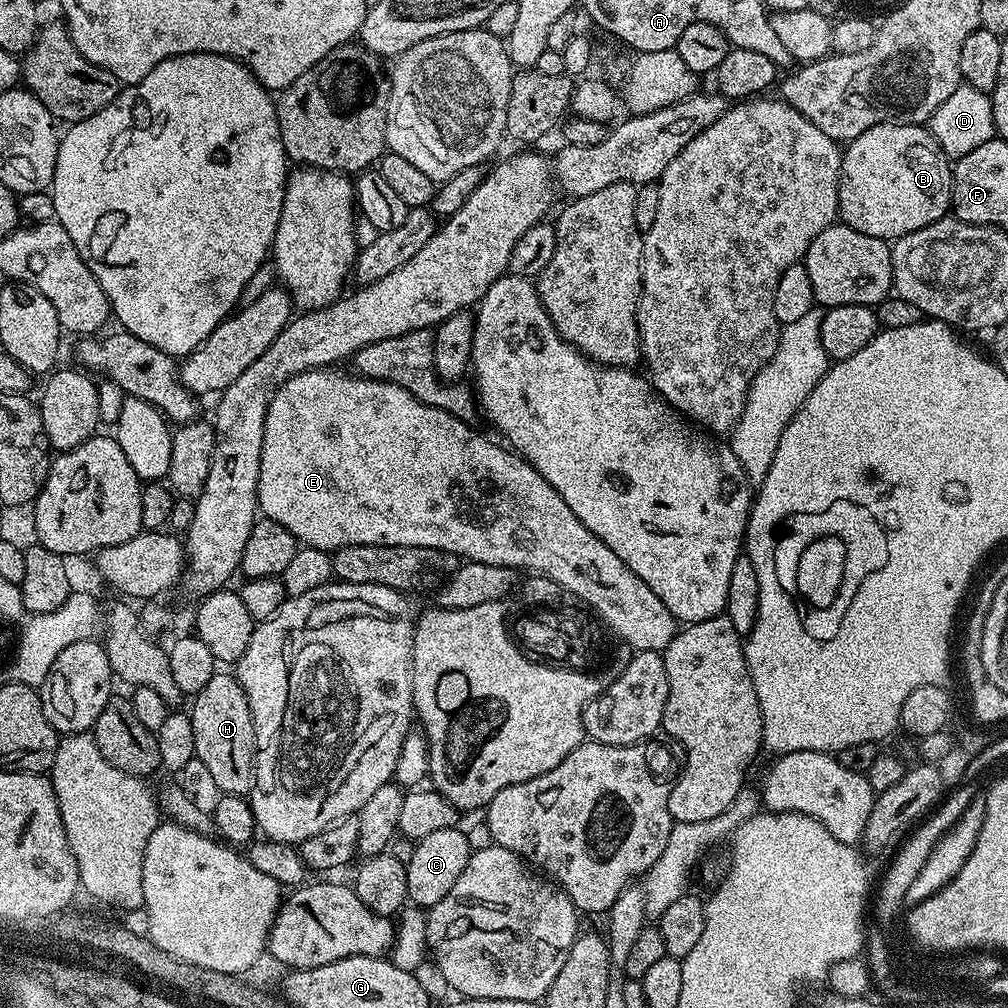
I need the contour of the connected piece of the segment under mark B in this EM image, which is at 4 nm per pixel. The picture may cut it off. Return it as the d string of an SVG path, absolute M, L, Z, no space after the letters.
M907 122L870 126L858 138L847 141L840 157L839 219L862 234L896 241L922 226L945 219L952 207L952 164L927 127Z

